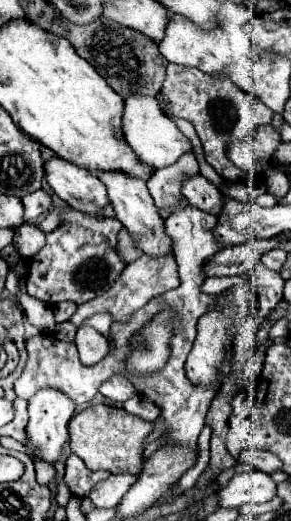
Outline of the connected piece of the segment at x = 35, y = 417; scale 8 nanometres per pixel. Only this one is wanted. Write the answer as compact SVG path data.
M42 388L28 400L28 412L30 412L30 422L26 426L28 440L30 440L30 444L36 444L36 448L38 448L38 450L32 450L32 454L46 460L48 464L54 464L60 458L62 444L68 440L66 426L76 412L76 404L64 392L60 392L56 388Z

